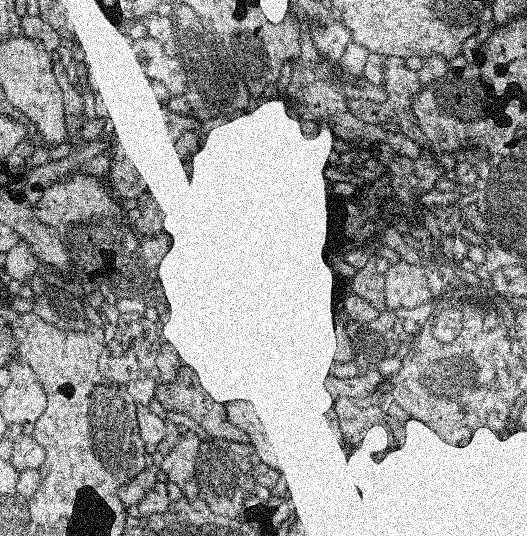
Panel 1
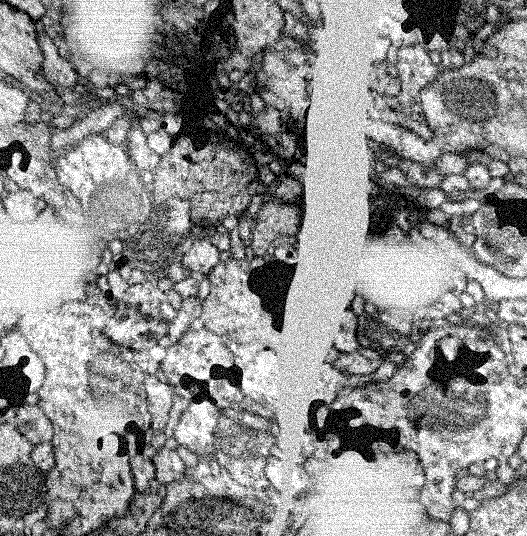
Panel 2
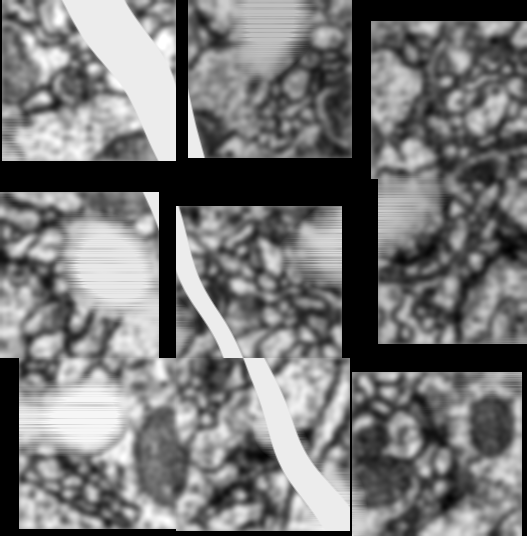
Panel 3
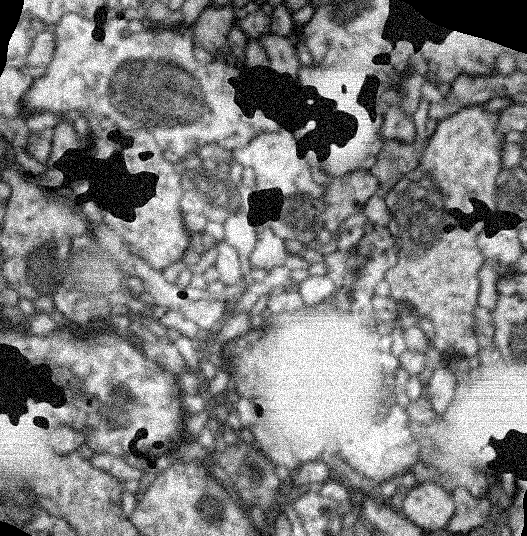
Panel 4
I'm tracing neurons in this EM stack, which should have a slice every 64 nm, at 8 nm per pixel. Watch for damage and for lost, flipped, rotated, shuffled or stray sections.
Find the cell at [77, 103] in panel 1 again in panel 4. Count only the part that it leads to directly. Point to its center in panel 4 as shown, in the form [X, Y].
[402, 534]

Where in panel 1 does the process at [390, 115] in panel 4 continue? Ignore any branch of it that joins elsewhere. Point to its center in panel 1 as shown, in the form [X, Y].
[157, 501]

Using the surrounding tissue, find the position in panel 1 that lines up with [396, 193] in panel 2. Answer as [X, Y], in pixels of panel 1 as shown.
[389, 190]

